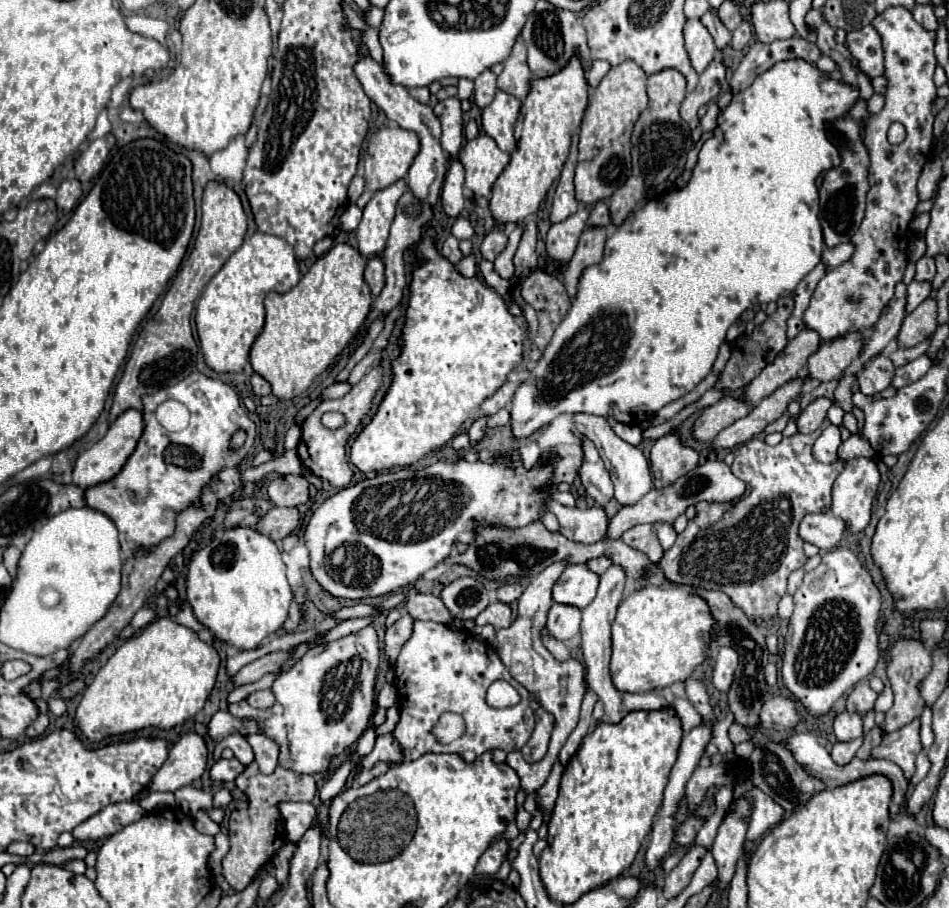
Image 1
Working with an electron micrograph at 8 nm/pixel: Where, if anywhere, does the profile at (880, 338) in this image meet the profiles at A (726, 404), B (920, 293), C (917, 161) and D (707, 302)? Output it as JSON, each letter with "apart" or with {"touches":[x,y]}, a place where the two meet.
{"A":"apart","B":{"touches":[906,299]},"C":{"touches":[886,305]},"D":"apart"}

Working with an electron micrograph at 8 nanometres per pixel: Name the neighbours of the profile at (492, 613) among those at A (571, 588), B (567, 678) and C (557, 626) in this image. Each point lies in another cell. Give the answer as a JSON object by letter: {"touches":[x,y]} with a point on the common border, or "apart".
{"A":"apart","B":{"touches":[508,625]},"C":"apart"}

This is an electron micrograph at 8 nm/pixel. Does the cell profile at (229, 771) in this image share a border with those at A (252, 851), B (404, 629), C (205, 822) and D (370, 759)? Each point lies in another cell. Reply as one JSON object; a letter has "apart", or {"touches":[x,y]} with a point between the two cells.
{"A":{"touches":[239,774]},"B":"apart","C":"apart","D":"apart"}

